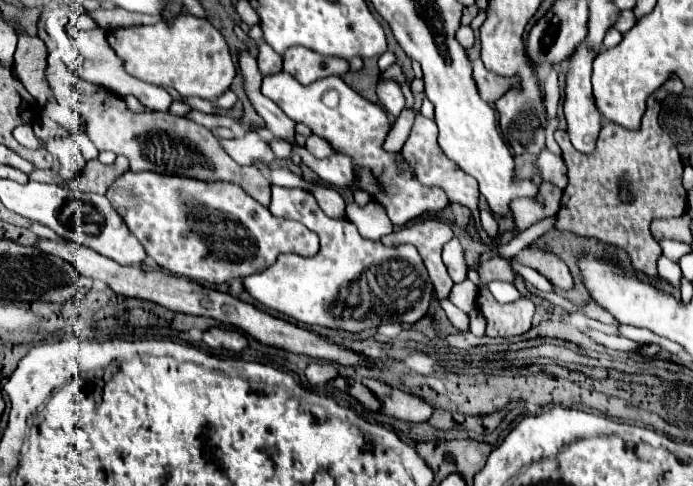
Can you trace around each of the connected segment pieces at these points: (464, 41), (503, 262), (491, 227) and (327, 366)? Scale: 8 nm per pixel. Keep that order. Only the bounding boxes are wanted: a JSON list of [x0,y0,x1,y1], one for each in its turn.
[[456,27,474,49],[478,257,516,281],[480,210,498,237],[306,363,338,385]]

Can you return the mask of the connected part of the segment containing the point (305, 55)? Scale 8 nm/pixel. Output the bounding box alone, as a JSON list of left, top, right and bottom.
[284,47,350,85]

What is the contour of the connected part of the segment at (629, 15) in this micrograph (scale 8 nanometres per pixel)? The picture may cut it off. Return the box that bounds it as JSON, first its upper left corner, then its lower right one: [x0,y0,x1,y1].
[614,10,636,33]

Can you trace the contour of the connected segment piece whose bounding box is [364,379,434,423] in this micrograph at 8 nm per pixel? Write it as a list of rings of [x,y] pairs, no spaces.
[[[364,379],[364,385],[384,403],[384,407],[382,407],[384,415],[392,415],[402,421],[422,423],[422,421],[428,421],[434,413],[434,407],[428,401],[424,401],[416,395],[410,395],[406,391],[400,391],[396,387],[390,387],[382,381]]]

